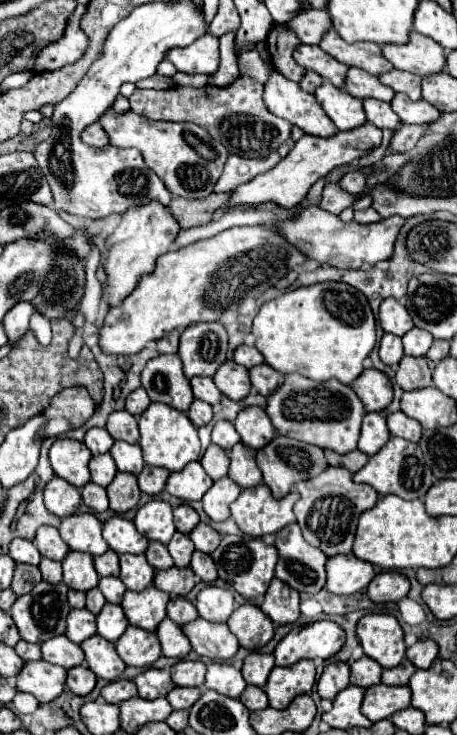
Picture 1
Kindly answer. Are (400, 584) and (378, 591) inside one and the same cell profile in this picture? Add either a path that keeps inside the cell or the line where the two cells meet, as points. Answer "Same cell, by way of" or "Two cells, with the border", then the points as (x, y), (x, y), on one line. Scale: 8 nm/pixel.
Same cell, by way of (389, 587)

